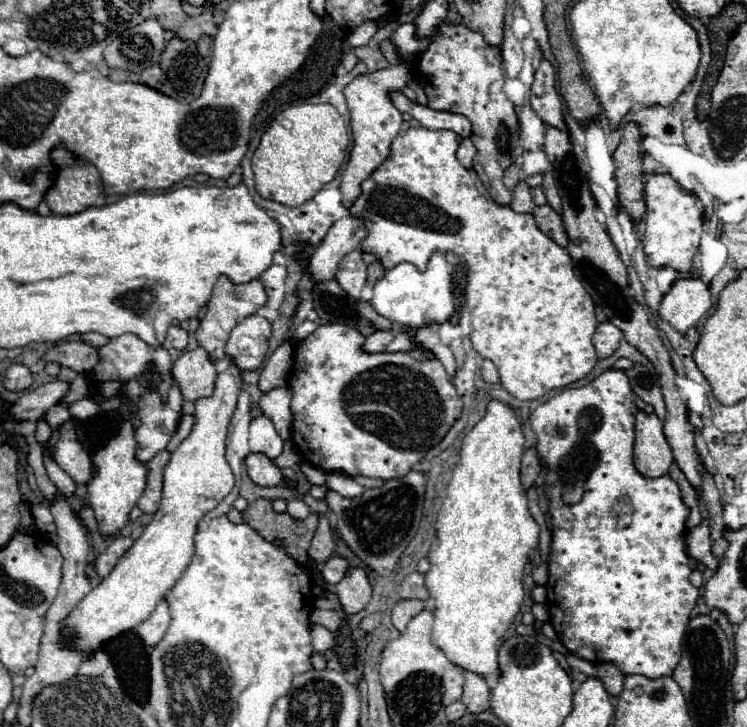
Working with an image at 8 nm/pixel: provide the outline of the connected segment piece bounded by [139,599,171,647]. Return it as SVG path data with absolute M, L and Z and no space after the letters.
M163 599L163 601L157 603L155 611L139 625L139 635L141 635L141 639L145 641L145 645L147 645L147 647L155 647L155 645L163 639L165 631L169 629L169 623L171 623L169 605L167 605L167 601Z

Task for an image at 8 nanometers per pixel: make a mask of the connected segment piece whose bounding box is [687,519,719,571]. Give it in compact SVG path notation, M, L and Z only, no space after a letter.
M705 519L691 533L687 533L687 553L697 561L701 561L711 571L717 569L719 561L711 553L711 533L709 533L709 523Z

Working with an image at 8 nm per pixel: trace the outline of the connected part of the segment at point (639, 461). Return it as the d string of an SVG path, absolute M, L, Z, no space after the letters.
M637 413L633 461L641 475L653 479L669 473L673 463L671 447L663 435L663 421L655 413Z

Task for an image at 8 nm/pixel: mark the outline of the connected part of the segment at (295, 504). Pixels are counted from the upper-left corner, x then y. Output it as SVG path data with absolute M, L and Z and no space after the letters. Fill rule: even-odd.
M289 501L287 503L287 513L293 515L293 519L305 519L309 515L309 509L303 501Z

